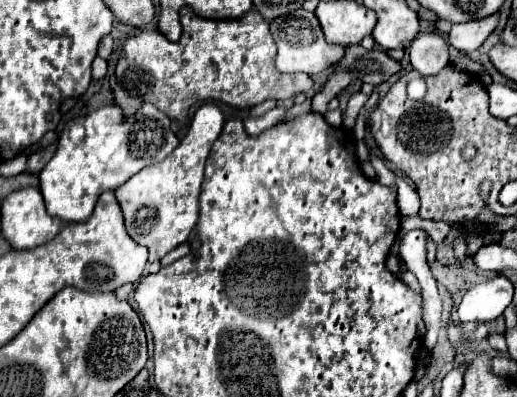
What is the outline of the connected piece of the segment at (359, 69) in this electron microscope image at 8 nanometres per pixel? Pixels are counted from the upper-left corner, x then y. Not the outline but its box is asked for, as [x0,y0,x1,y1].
[313,45,401,115]

